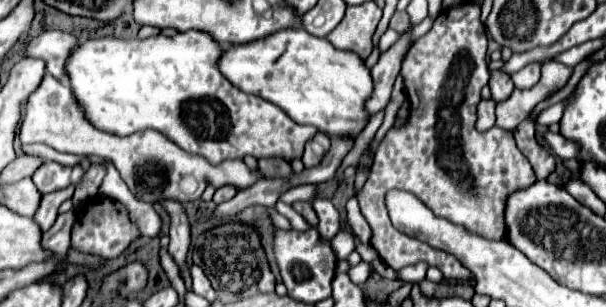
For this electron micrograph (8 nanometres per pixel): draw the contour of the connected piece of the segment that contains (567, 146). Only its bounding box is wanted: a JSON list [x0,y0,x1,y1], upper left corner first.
[543,132,577,158]

